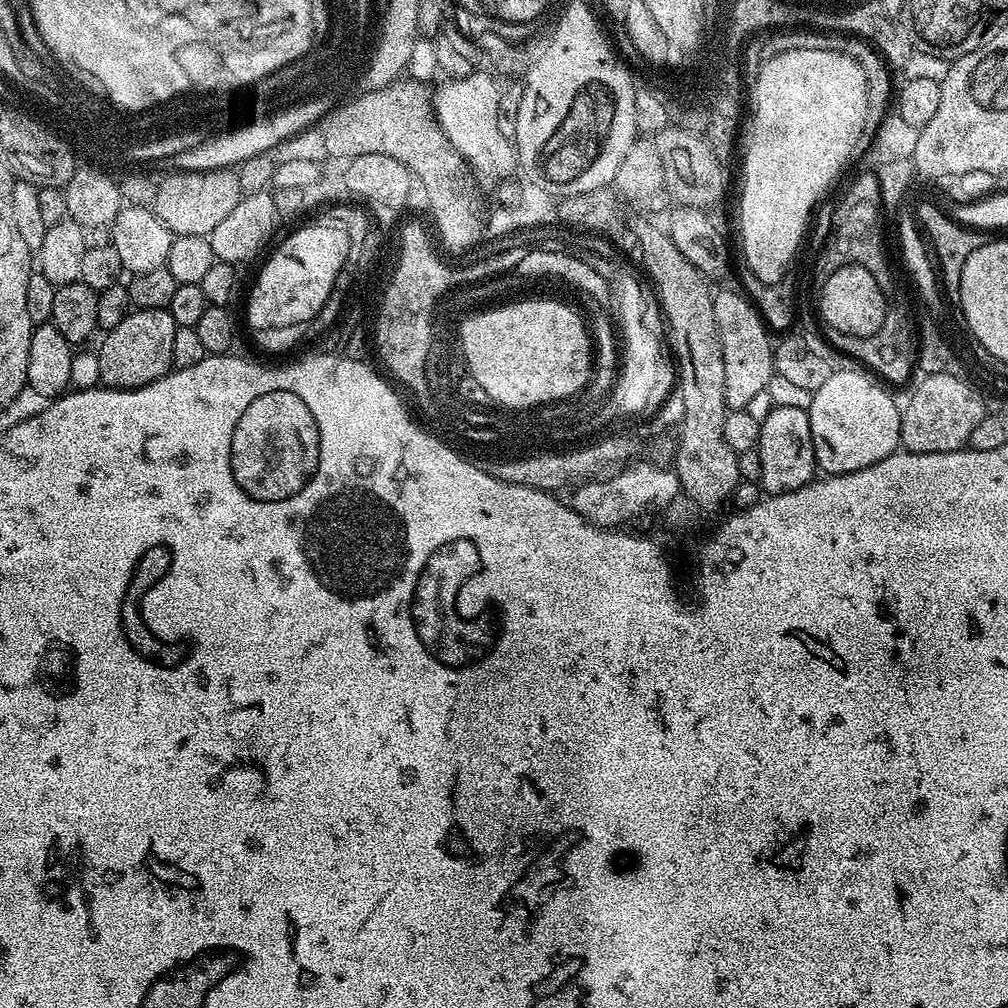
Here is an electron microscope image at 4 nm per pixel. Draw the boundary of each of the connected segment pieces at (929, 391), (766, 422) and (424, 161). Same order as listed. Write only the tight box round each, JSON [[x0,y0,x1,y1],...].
[[900,373,986,452],[758,406,818,494],[318,78,486,252]]

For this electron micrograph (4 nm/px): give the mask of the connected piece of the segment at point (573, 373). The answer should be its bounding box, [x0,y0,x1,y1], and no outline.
[464,298,594,410]

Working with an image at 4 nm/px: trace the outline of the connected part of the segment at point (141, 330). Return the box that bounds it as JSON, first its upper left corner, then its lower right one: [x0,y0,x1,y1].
[100,308,176,390]

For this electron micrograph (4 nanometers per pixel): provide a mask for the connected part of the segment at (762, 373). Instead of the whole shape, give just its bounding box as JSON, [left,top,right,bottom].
[712,290,774,411]

